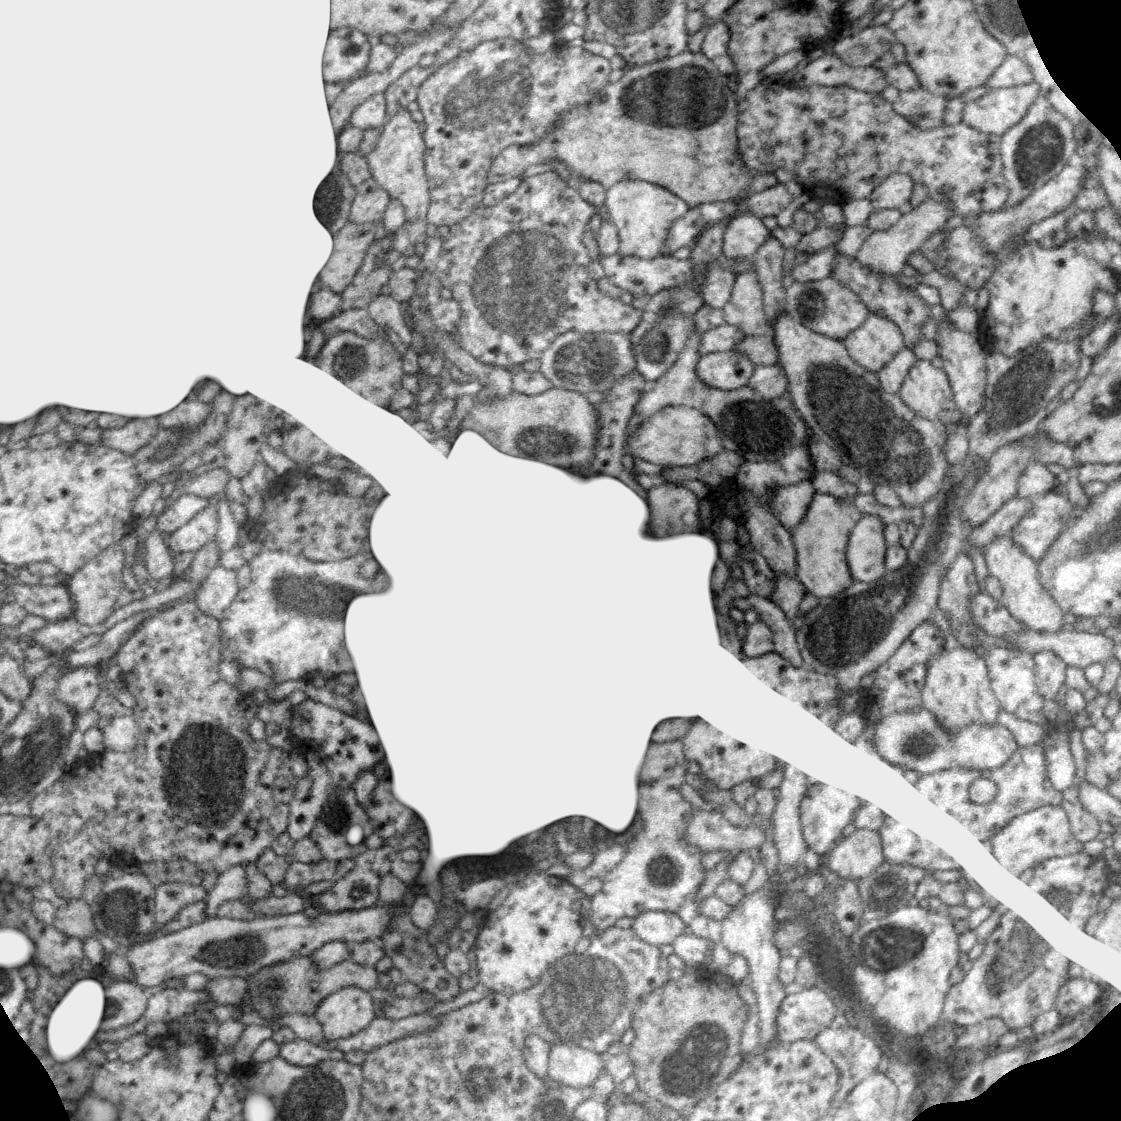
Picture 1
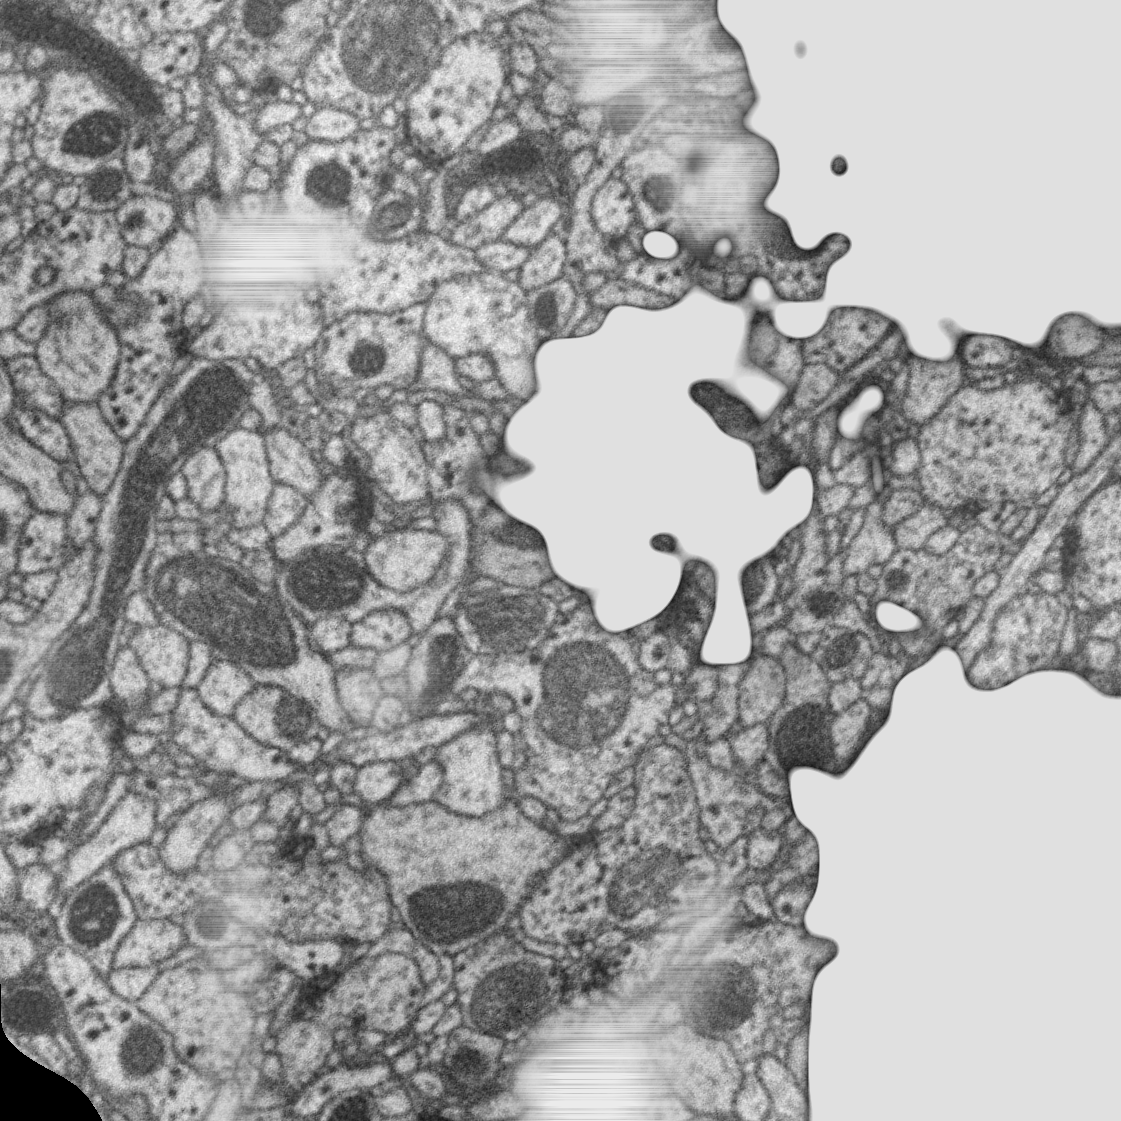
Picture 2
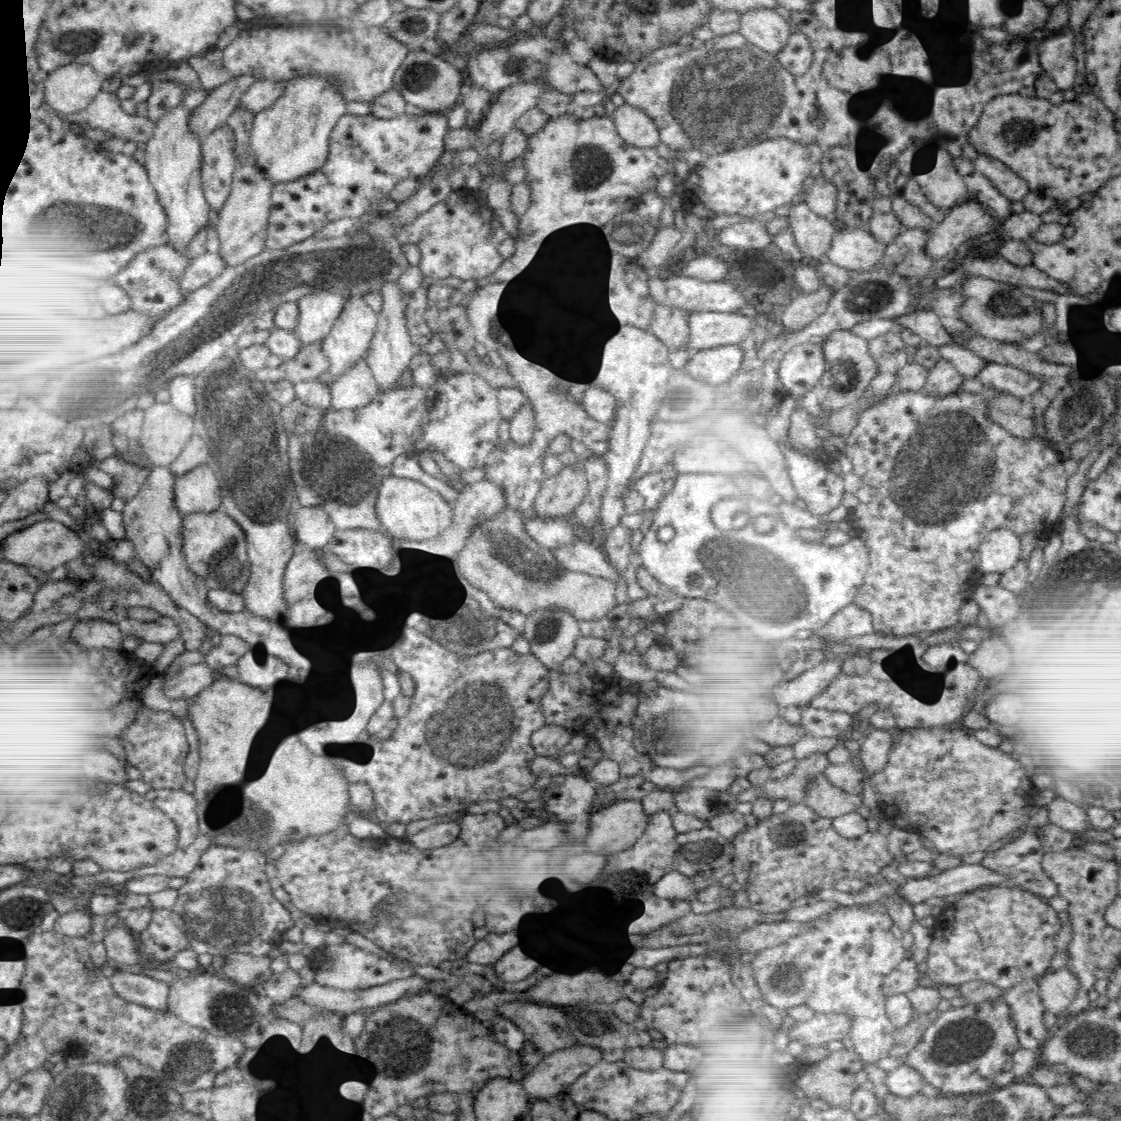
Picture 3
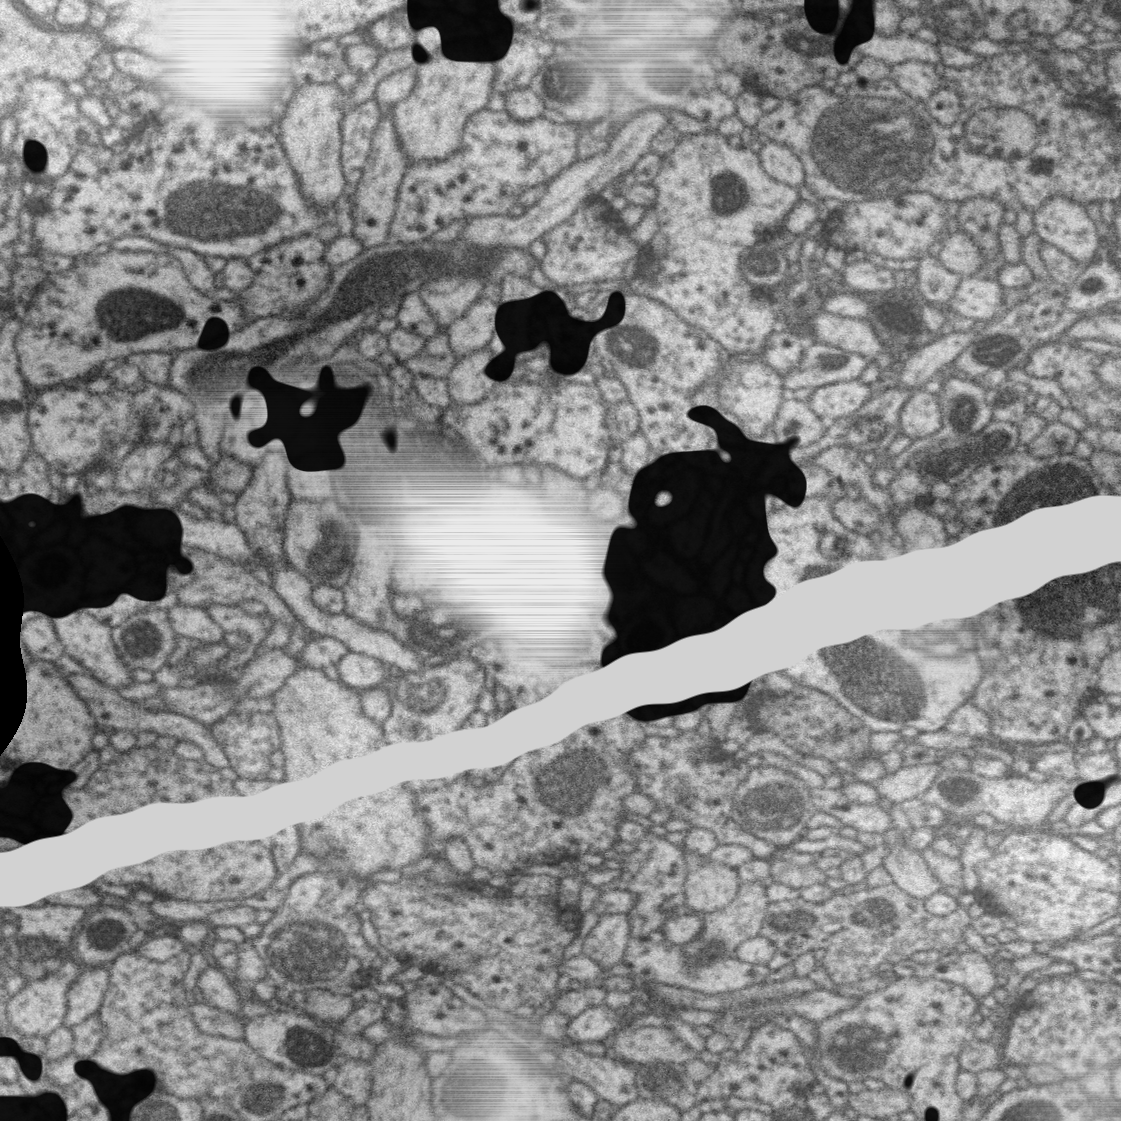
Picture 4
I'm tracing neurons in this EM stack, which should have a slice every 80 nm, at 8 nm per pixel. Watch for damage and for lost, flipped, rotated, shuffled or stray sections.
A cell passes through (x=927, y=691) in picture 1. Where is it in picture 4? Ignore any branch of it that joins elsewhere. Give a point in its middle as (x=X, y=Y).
(x=453, y=85)

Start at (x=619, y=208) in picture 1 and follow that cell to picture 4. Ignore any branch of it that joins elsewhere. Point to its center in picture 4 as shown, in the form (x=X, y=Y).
(x=428, y=709)

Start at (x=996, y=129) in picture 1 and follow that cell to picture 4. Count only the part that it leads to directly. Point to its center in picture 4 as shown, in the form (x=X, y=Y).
(x=90, y=641)

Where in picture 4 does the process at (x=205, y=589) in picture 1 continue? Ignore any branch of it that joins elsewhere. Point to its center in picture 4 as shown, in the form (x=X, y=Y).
(x=968, y=720)

